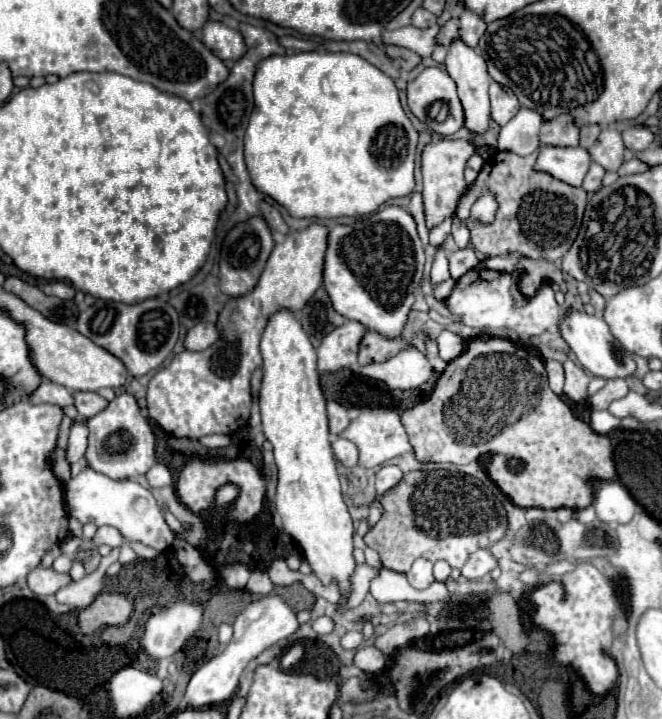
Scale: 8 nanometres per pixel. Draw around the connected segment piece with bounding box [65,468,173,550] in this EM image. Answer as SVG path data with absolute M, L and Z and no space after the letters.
M85 468L79 476L71 478L65 484L65 502L69 516L77 518L81 524L93 522L95 526L113 526L129 542L141 542L157 550L165 550L173 542L173 532L167 526L157 500L147 488L137 482L111 480L105 474Z

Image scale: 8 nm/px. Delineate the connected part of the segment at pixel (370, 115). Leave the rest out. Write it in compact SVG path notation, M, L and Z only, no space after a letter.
M301 52L293 56L269 56L257 66L257 74L253 80L255 92L255 108L249 120L249 128L245 134L245 162L251 176L253 186L279 202L293 218L341 218L341 216L367 216L373 214L381 204L391 198L409 196L415 188L415 152L419 132L413 126L411 118L405 114L399 90L395 82L385 76L379 68L369 64L365 58L347 54L347 52Z

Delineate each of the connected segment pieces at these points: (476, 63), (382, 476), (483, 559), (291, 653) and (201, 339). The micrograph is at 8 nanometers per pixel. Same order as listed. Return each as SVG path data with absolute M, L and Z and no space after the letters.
M453 42L453 46L449 46L445 68L457 84L459 100L461 100L463 112L465 112L465 128L475 134L487 132L487 128L489 128L489 96L487 96L489 74L485 70L485 60L473 48L465 46L463 42Z
M385 464L377 470L377 482L375 482L375 488L377 488L377 494L381 496L385 490L393 488L401 478L403 478L403 472L399 470L399 466L393 466L393 464Z
M477 550L475 554L469 556L465 566L461 568L461 576L467 580L479 580L485 574L489 574L495 566L497 566L497 562L489 550Z
M300 643L291 645L280 657L280 665L285 670L290 670L304 657L304 648Z
M195 324L193 328L187 330L183 346L187 350L205 350L217 340L217 328L215 324Z

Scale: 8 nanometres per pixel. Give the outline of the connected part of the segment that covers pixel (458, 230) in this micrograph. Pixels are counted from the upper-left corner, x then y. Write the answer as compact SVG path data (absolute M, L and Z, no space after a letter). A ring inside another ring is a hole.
M453 216L453 238L459 248L469 246L469 230L463 226L463 222L457 216Z

